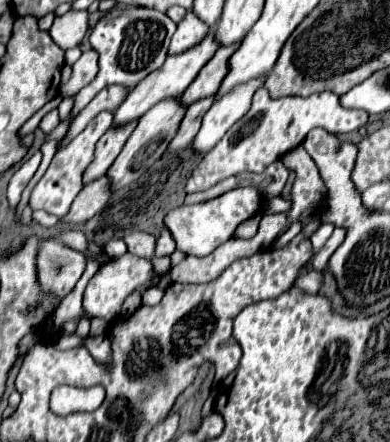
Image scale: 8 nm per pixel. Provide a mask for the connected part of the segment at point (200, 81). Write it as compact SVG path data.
M237 43L233 47L221 47L213 55L213 59L199 71L195 81L181 95L185 105L191 105L193 101L203 99L203 97L219 91L221 79L225 79L225 71L229 71L229 55L233 55L233 51L237 51Z

